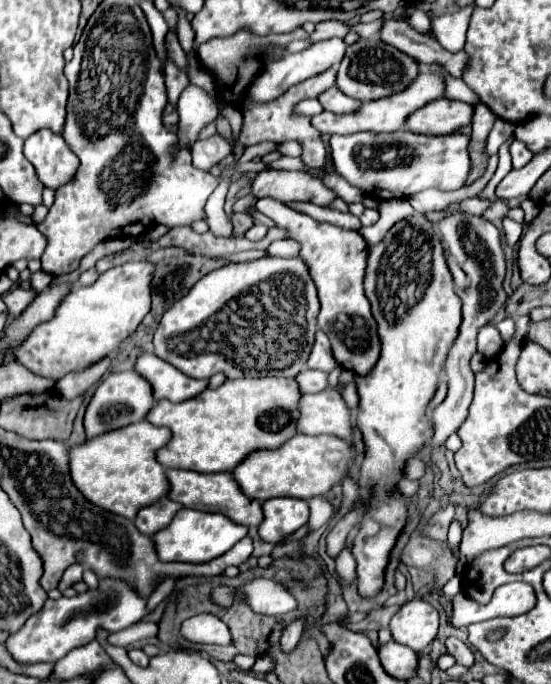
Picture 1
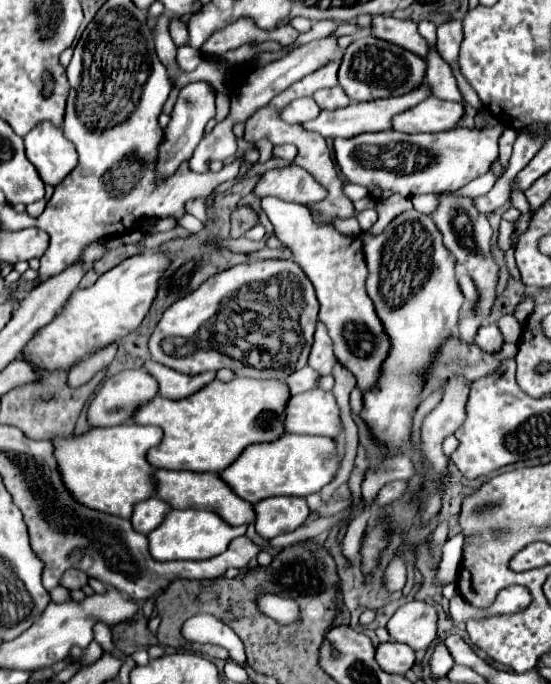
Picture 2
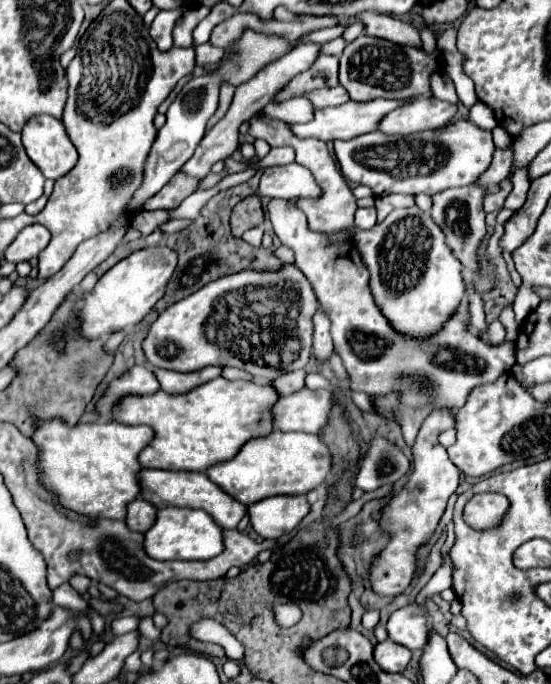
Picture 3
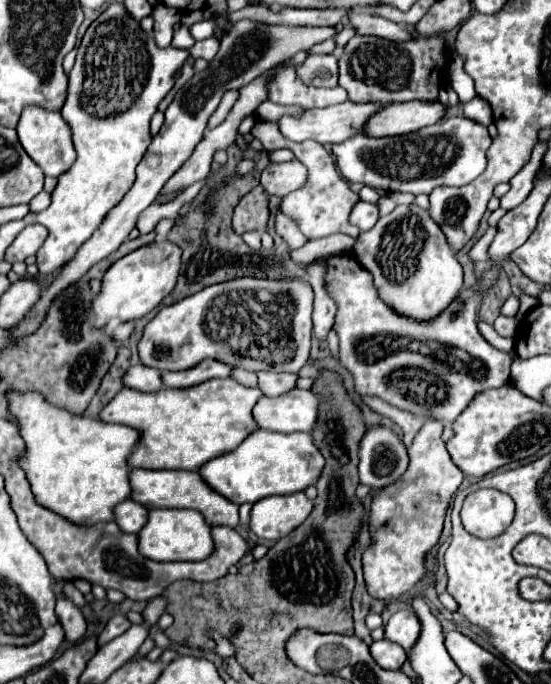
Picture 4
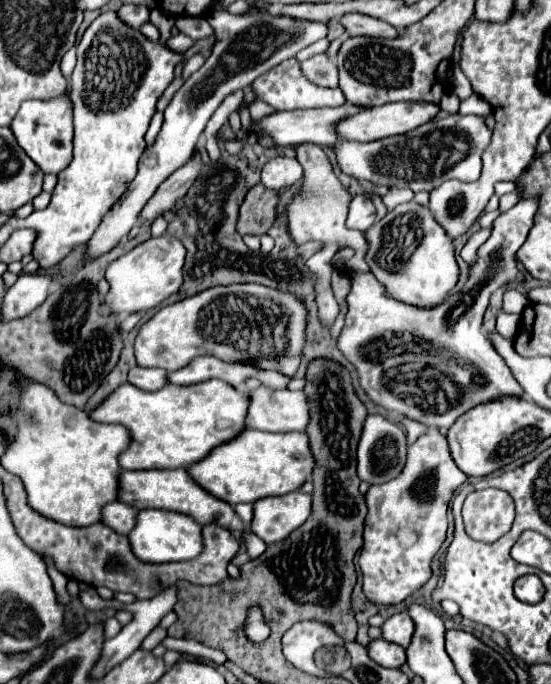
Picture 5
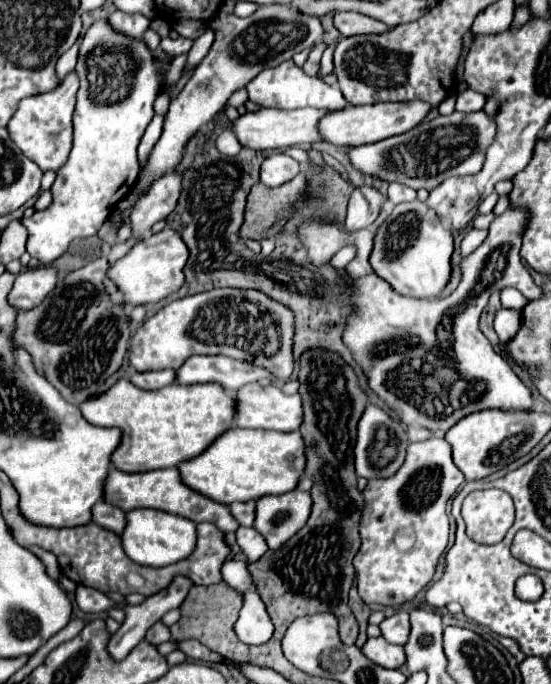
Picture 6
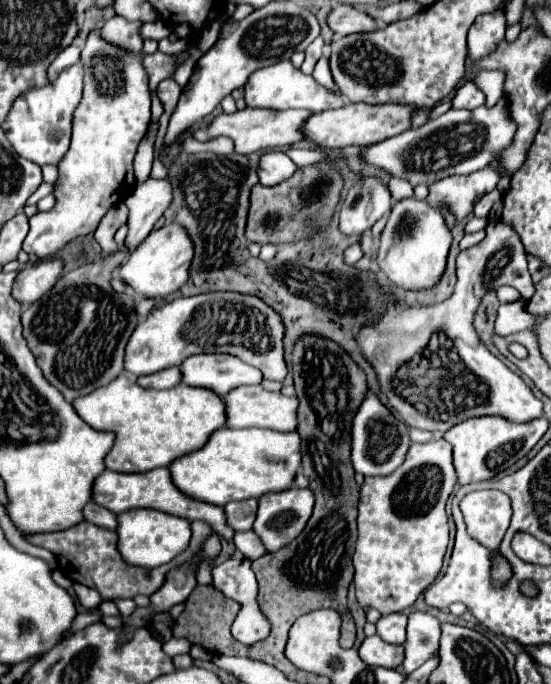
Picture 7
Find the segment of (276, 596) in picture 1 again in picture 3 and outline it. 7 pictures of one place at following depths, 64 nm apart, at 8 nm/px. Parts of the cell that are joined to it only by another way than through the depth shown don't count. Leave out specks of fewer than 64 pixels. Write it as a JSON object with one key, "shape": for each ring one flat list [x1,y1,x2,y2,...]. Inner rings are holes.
{"shape":[[276,604,274,612,276,612,276,620,282,626,294,626,300,620,300,610,292,604]]}

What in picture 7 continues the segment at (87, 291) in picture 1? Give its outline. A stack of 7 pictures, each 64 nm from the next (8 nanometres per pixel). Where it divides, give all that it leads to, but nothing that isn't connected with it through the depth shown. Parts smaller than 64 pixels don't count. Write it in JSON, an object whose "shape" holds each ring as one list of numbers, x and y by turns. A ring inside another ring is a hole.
{"shape":[[166,224,160,230,152,230,148,238,128,256,120,266,122,280,130,286,134,294,144,294,148,298,162,298,176,292,188,280,188,266,192,266,192,238,178,224]]}

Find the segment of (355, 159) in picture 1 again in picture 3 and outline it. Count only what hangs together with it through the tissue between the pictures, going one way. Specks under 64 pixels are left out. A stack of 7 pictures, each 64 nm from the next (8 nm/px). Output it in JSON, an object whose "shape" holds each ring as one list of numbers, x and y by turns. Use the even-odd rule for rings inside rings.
{"shape":[[452,120,452,124,446,124,440,130,428,130,428,132,416,132,410,136,386,136,380,132,370,132,356,136,348,142,336,140,334,142,334,154,338,158,342,176,352,184,366,184,374,190,376,196,400,192,400,194,436,194,446,188,466,186,472,184,488,166,492,160,492,134,488,130,478,128,470,120]]}

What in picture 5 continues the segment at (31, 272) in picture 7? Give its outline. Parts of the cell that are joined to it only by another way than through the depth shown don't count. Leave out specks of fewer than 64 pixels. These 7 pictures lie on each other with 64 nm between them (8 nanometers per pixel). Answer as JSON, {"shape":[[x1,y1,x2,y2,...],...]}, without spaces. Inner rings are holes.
{"shape":[[18,274,18,280,4,294,2,300,2,322,22,318,36,310,48,296,52,278,48,274]]}

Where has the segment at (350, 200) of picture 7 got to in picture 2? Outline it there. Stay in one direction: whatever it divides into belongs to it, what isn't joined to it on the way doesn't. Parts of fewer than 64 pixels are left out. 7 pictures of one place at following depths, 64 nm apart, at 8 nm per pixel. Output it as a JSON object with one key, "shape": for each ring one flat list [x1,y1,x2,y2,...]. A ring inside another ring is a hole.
{"shape":[[362,210,356,214,356,220,362,230,370,230,370,226,376,222,376,210]]}

